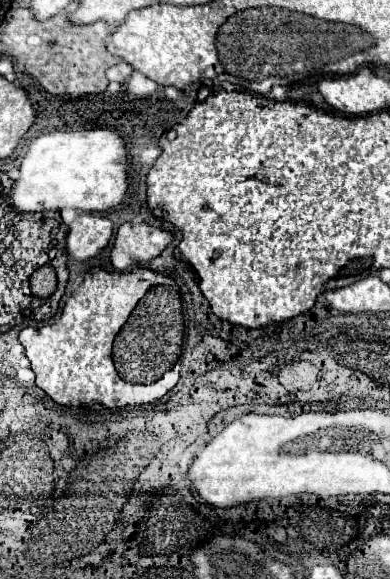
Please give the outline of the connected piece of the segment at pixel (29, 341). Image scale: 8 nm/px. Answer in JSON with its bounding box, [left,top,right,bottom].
[19,268,179,408]

